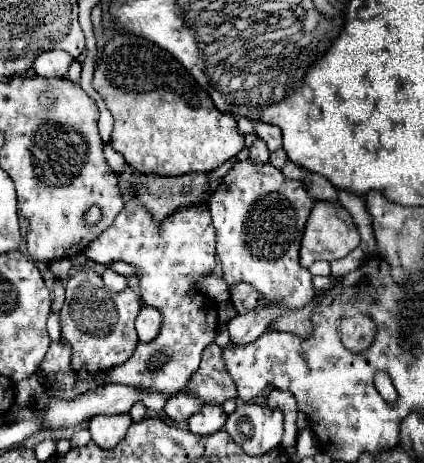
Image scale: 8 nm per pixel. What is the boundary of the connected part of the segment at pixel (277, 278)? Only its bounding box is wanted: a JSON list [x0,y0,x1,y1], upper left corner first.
[209,163,315,345]

